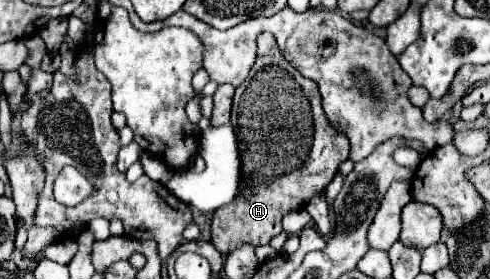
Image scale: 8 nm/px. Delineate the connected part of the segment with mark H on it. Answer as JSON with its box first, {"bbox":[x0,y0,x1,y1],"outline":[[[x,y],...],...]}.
{"bbox":[211,33,349,255],"outline":[[[261,33],[257,37],[257,61],[249,71],[243,85],[237,87],[233,97],[233,111],[231,111],[231,125],[235,127],[243,171],[243,187],[235,197],[235,203],[223,205],[213,213],[211,221],[211,243],[223,255],[235,251],[237,247],[251,243],[251,245],[267,245],[271,237],[281,233],[281,217],[293,209],[301,209],[309,197],[323,191],[333,175],[337,173],[339,165],[349,157],[349,143],[347,135],[331,127],[327,123],[327,115],[323,115],[321,95],[315,81],[303,77],[295,67],[291,67],[271,33]]]}

